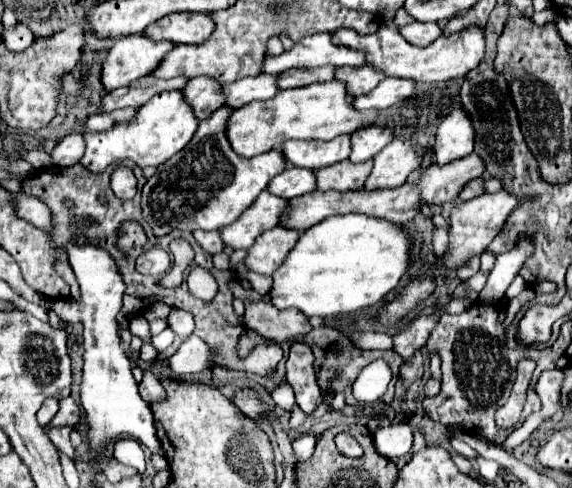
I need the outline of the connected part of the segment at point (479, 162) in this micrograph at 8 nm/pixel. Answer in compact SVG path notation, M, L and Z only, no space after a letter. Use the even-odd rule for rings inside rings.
M475 152L461 158L461 160L453 160L449 164L431 164L419 178L419 182L409 184L405 182L399 188L385 188L385 190L349 190L349 192L309 192L305 196L293 198L291 200L291 208L287 206L285 218L281 224L285 224L287 228L295 228L295 230L307 230L315 224L319 224L321 220L335 216L335 214L349 214L349 212L357 212L357 214L369 214L369 216L377 216L377 218L385 218L393 224L407 224L411 222L417 212L421 210L423 204L427 206L441 206L445 202L453 202L461 190L467 186L467 182L479 178L485 172L485 162L481 156L477 156Z

